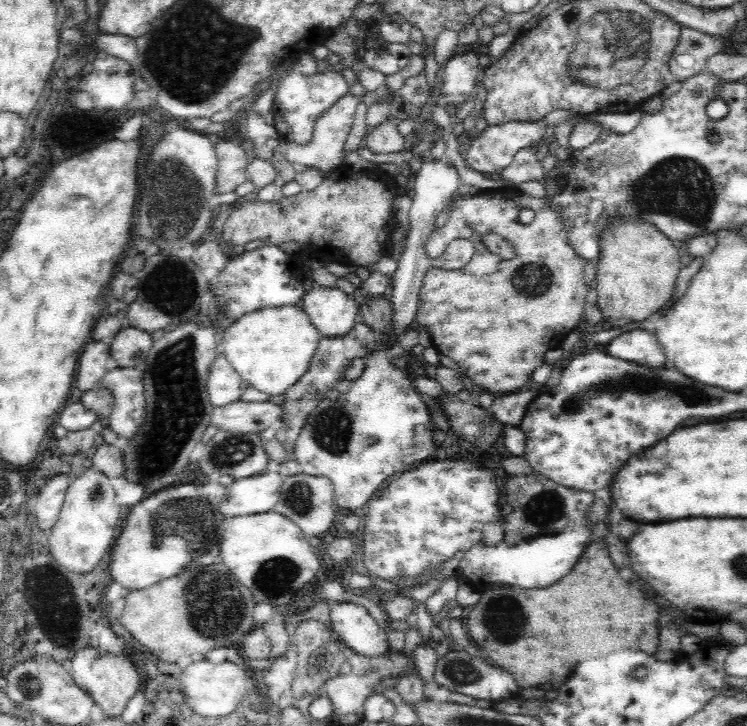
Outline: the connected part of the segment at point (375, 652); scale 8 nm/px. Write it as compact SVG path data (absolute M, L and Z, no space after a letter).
M355 602L336 603L329 610L331 630L348 648L368 658L389 655L389 639L385 629Z

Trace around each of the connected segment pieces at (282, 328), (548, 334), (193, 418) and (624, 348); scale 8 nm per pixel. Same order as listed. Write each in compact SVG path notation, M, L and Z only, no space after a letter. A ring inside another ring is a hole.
M294 304L266 306L232 321L221 345L224 356L241 380L260 392L284 394L306 370L321 339L304 309Z
M478 192L474 195L458 198L458 201L455 202L455 205L450 210L450 218L448 218L448 222L446 222L442 228L432 231L432 234L428 236L428 240L426 240L424 244L424 251L426 251L426 255L431 259L438 258L442 252L446 250L446 246L456 239L466 239L472 242L475 246L475 255L472 257L472 260L464 266L464 268L460 268L460 270L442 270L434 268L426 270L422 282L422 288L420 288L420 294L418 296L418 310L416 310L415 322L427 326L432 334L432 345L438 350L438 352L442 352L446 354L448 358L452 358L452 360L458 364L458 367L462 369L464 375L478 387L489 390L493 395L514 393L518 390L526 389L530 385L530 376L532 372L534 372L538 366L542 366L542 364L545 363L544 356L546 356L546 352L548 352L548 350L561 348L560 345L563 340L571 341L578 335L585 313L584 303L587 288L584 270L585 260L580 258L580 255L572 248L567 231L564 230L562 217L560 217L558 212L553 210L551 204L546 203L544 198L537 198L523 194L516 196L513 199L504 199L496 198L496 196L494 196L494 198L488 198L486 192ZM523 209L534 211L535 217L530 224L521 224L519 222L520 211ZM487 232L495 232L498 236L506 238L506 240L514 246L514 250L516 250L516 258L514 258L514 260L503 260L490 253L480 241L480 236Z
M190 320L179 325L174 331L165 333L154 341L149 350L144 366L144 388L146 401L146 418L140 434L121 446L126 469L125 480L132 484L142 484L146 490L160 490L176 480L180 480L180 472L188 472L188 456L199 446L204 430L209 426L214 408L206 390L208 368L216 356L216 339L212 327L202 327Z
M644 328L622 332L606 344L608 354L631 360L642 366L664 366L668 363L654 334Z

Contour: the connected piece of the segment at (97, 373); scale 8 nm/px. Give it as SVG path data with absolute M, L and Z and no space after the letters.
M89 340L78 360L78 374L76 374L76 388L82 392L100 386L106 371L106 360L109 347L102 342Z

